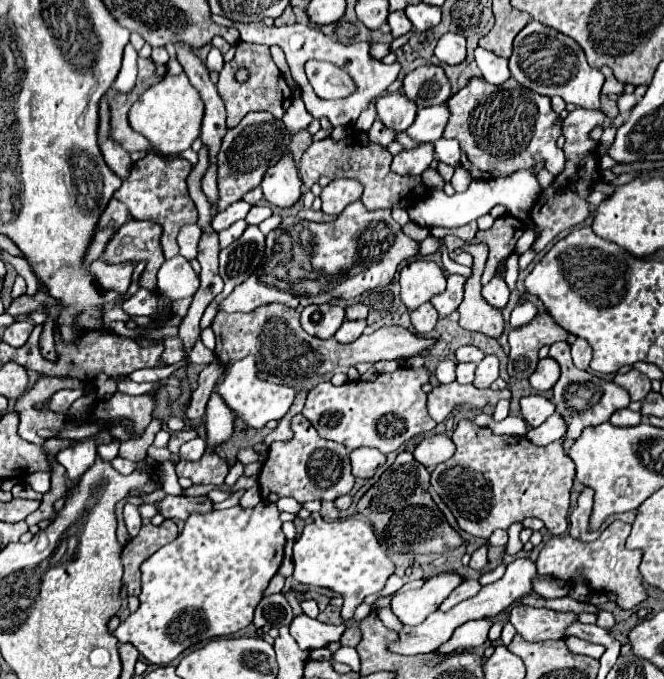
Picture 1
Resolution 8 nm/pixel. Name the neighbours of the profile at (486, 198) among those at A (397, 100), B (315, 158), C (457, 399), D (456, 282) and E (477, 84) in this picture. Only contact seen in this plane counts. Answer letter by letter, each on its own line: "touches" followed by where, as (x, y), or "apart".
A: apart
B: touches (421, 199)
C: apart
D: apart
E: touches (503, 176)

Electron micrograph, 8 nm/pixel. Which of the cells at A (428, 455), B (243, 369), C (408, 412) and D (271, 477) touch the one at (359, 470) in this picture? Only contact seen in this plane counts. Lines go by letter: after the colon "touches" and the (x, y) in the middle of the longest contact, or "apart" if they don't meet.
A: apart
B: apart
C: touches (369, 447)
D: touches (351, 466)

